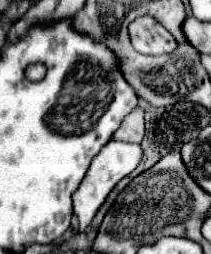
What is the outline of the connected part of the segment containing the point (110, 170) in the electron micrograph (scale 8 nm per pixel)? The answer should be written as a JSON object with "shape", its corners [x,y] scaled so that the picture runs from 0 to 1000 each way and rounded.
{"shape":[[[521,551],[474,598],[464,614],[436,630],[389,724],[370,732],[370,748],[341,764],[341,835],[351,850],[370,858],[379,874],[379,909],[398,909],[398,898],[431,882],[455,827],[483,811],[483,795],[502,787],[502,772],[521,764],[521,748],[588,701],[607,693],[664,638],[664,614],[673,614],[673,591],[654,567],[597,567],[597,559],[550,559],[550,551]]]}

